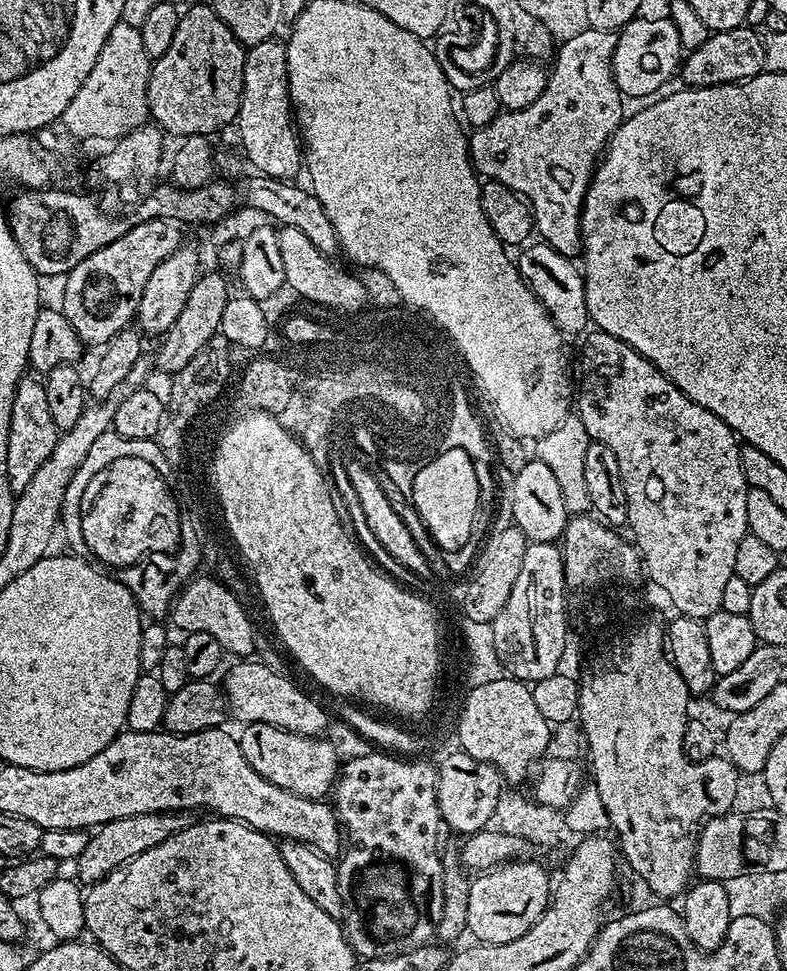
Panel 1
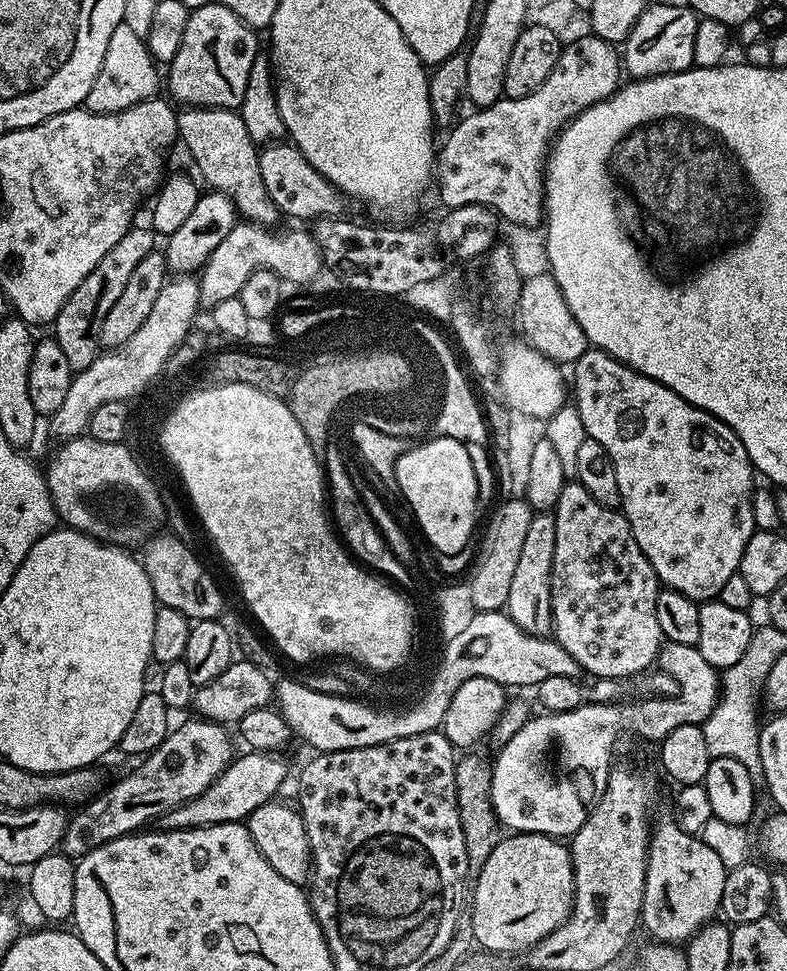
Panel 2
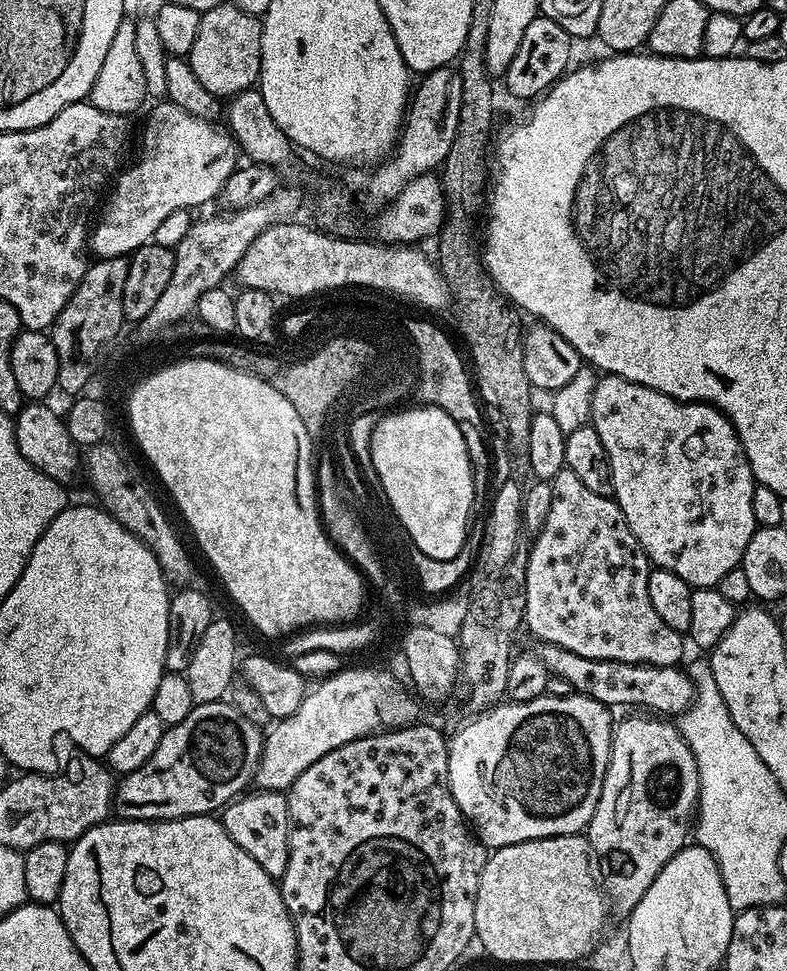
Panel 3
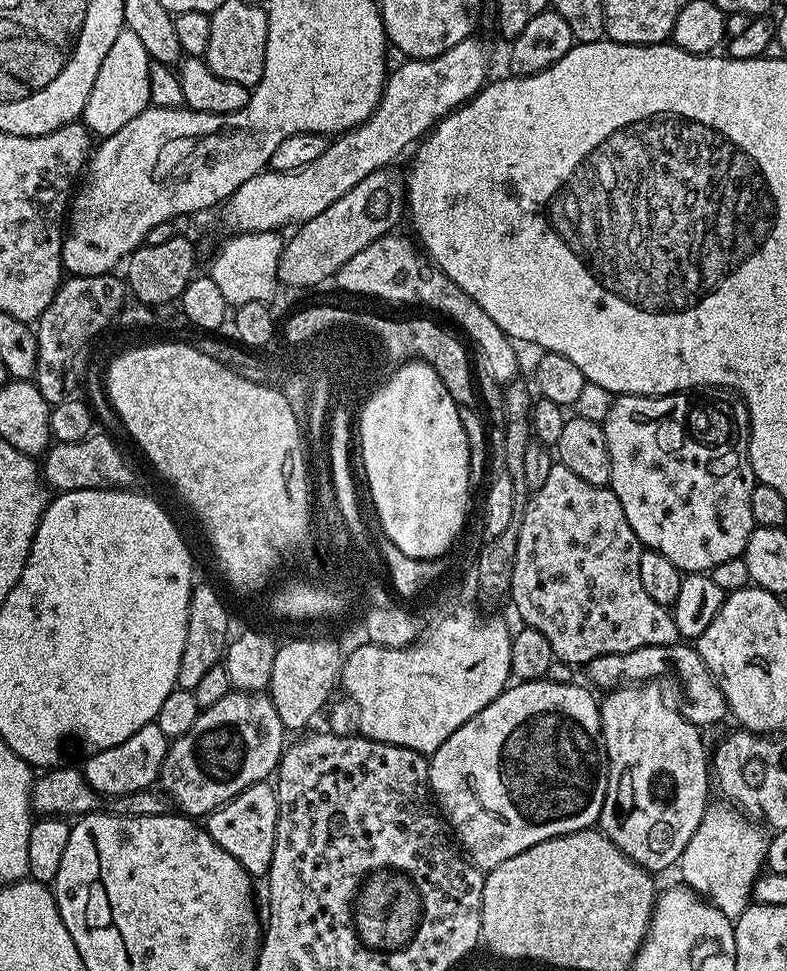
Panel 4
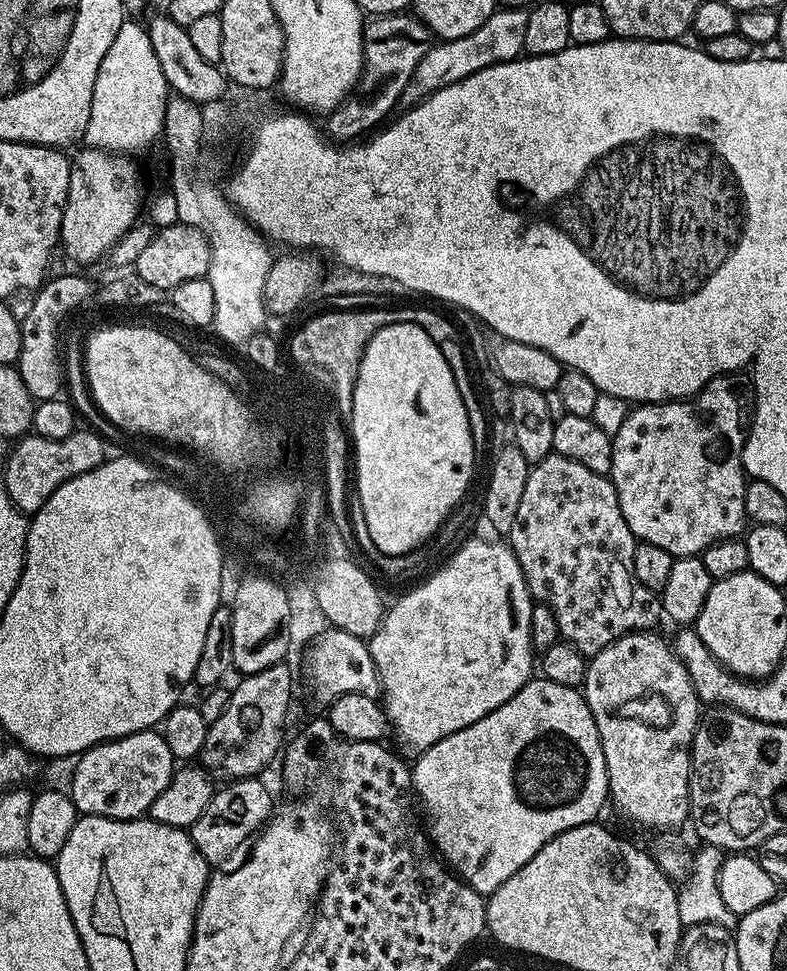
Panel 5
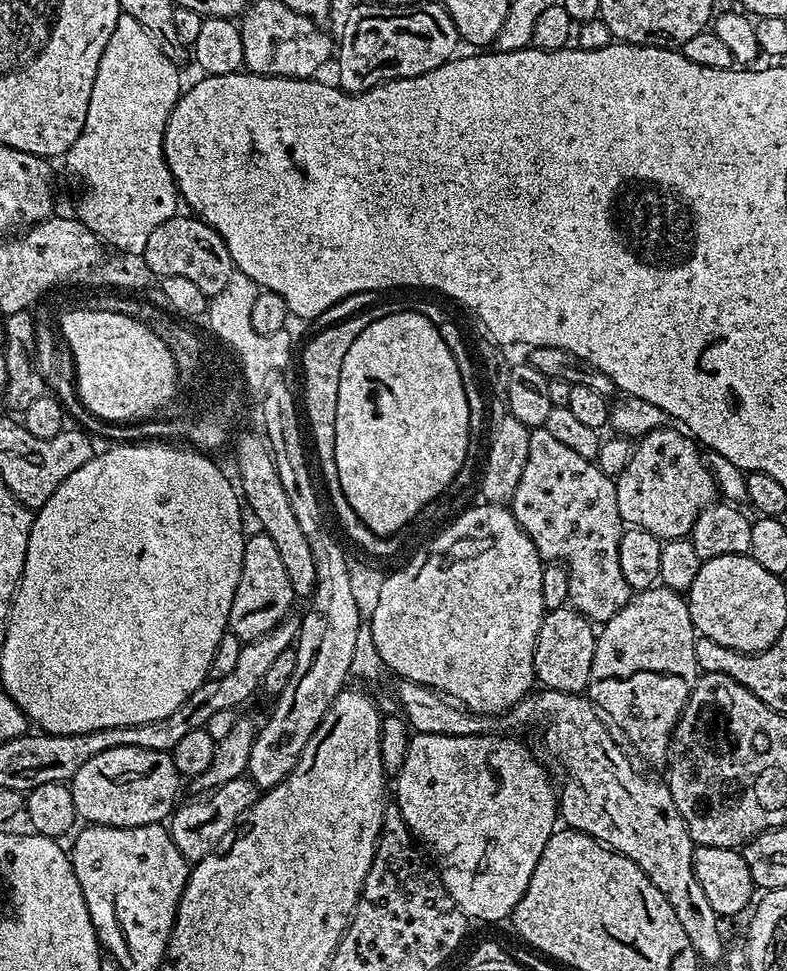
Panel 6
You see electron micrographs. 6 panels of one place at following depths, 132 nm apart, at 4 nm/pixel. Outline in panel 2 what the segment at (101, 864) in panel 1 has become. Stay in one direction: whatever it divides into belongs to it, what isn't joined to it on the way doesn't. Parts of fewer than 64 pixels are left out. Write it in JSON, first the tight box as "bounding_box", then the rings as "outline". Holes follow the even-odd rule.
{"bounding_box":[158,751,288,829],"outline":[[[245,751],[245,756],[237,755],[219,778],[198,798],[178,806],[161,816],[158,824],[161,829],[169,828],[205,828],[215,824],[239,824],[247,821],[248,816],[258,806],[269,803],[272,796],[284,784],[288,776],[288,764],[283,755],[274,752]]]}

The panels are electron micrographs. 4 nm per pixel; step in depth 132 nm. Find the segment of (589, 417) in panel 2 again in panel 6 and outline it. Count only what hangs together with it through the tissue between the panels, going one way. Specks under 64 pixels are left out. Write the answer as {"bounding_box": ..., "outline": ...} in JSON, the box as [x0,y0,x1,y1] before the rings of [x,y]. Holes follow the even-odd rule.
{"bounding_box":[615,426,718,542],"outline":[[[676,426],[659,428],[635,441],[629,461],[615,477],[618,514],[624,519],[625,525],[650,530],[650,534],[654,534],[662,542],[687,537],[694,522],[698,522],[698,514],[702,514],[705,506],[713,503],[718,496],[715,478],[712,477],[705,457],[700,457],[701,449],[697,441],[679,427],[676,427],[677,429],[672,427]]]}

